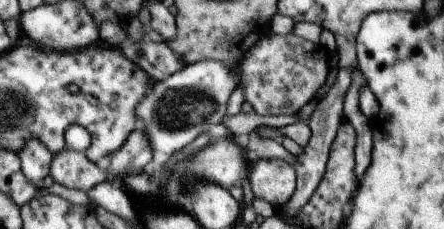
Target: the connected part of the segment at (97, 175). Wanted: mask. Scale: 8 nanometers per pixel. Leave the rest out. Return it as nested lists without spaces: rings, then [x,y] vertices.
[[[64,149],[52,155],[49,166],[49,177],[55,183],[67,189],[87,191],[105,180],[101,164],[94,164],[83,152]]]

